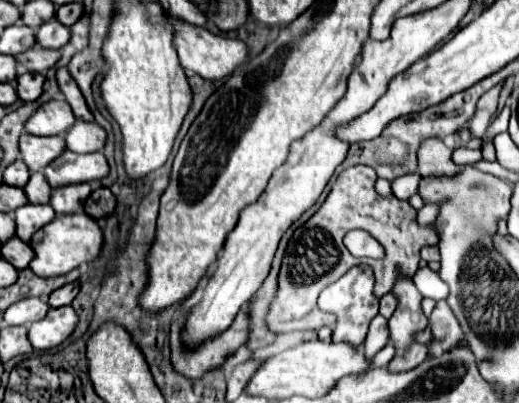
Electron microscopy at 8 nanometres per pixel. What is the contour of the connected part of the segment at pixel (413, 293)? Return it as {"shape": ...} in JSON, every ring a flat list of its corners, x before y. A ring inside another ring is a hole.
{"shape":[[399,275,395,281,395,287,391,291,397,297,397,309,393,317,389,319,389,331,391,341,395,343,397,351,405,351,409,343,413,341,415,331,421,331,427,327,427,317,421,309,421,293,413,285,411,277]]}

